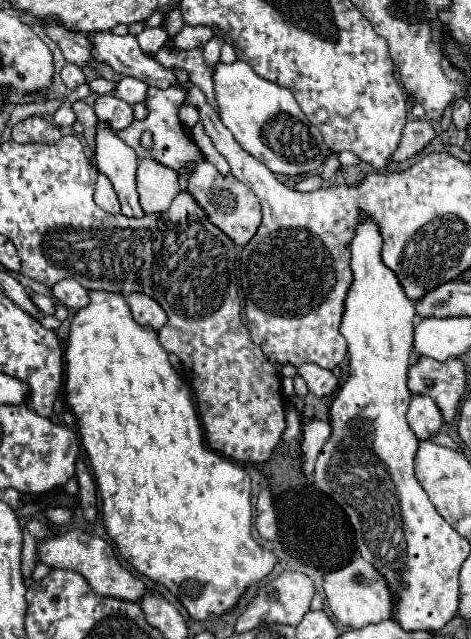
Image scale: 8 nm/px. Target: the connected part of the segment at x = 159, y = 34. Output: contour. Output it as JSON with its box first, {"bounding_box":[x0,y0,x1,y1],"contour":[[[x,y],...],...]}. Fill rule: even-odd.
{"bounding_box":[138,27,168,57],"contour":[[[146,27],[140,35],[138,35],[138,43],[140,43],[140,49],[142,53],[146,53],[148,57],[154,57],[156,51],[164,45],[164,41],[168,39],[168,33],[162,29],[162,27]]]}

